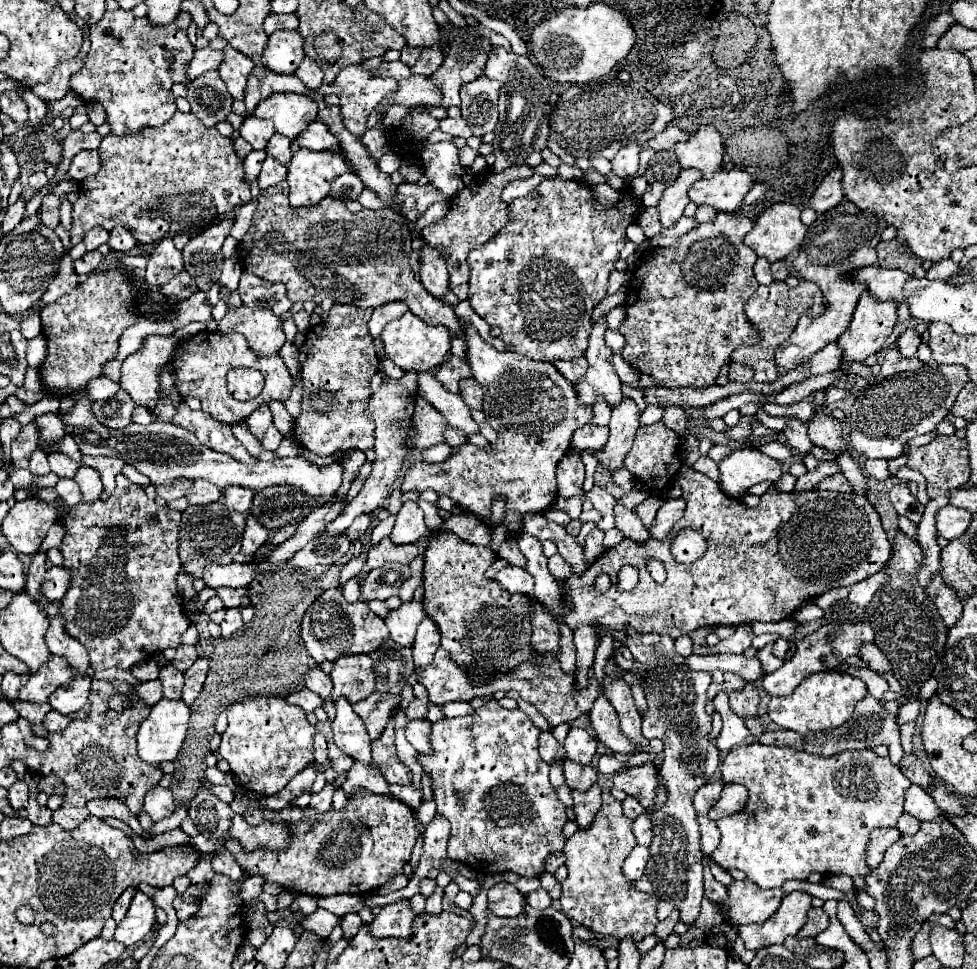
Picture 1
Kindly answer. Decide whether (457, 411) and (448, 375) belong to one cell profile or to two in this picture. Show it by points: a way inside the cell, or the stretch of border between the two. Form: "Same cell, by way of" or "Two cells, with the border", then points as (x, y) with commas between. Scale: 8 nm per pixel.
Two cells, with the border (434, 371), (436, 378), (442, 383), (442, 386), (444, 386), (446, 390), (449, 390), (453, 393), (460, 393)

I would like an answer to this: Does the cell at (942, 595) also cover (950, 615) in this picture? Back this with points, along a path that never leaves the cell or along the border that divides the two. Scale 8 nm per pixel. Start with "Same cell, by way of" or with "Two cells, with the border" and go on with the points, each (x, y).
Same cell, by way of (950, 604)

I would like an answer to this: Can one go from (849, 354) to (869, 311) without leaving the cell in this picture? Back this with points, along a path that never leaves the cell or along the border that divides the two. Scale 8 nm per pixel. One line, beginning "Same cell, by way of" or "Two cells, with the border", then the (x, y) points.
Same cell, by way of (852, 351)

